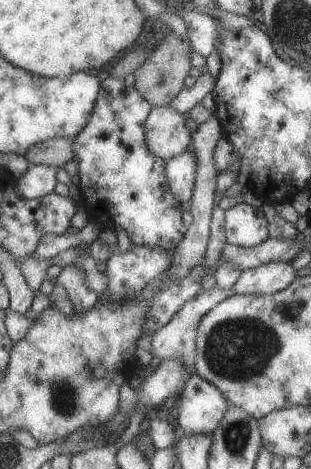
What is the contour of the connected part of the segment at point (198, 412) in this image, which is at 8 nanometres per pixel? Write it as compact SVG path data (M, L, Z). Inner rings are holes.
M193 373L182 388L177 414L185 437L211 435L228 409L228 400L208 380Z

